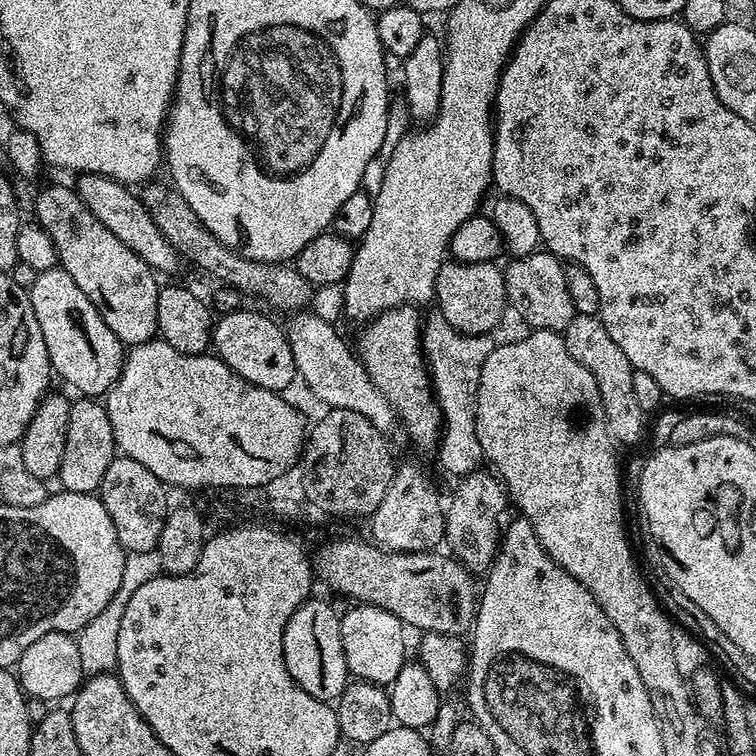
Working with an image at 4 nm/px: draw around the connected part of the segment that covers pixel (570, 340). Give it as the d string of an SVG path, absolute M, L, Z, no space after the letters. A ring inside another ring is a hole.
M577 314L562 335L566 342L566 350L570 350L570 354L574 354L574 358L582 362L582 366L586 366L590 374L594 374L594 382L598 382L598 390L602 394L602 406L606 410L606 422L613 441L623 446L623 444L636 444L643 436L645 439L646 414L634 398L634 378L632 377L634 369L626 358L626 354L622 354L618 342L610 338L603 319L600 316Z

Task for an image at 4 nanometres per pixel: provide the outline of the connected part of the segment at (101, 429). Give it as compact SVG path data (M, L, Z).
M96 398L76 399L68 405L66 446L62 450L62 466L58 473L59 487L66 492L95 493L99 489L102 474L106 472L106 466L117 455L116 439L107 407Z

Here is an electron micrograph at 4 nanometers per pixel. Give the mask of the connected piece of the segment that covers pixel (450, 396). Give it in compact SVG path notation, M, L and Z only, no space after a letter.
M437 309L425 315L422 324L422 347L433 380L433 393L442 415L441 442L436 454L444 471L463 478L477 471L483 463L481 443L476 434L476 400L482 368L496 342L490 334L468 335L448 323Z

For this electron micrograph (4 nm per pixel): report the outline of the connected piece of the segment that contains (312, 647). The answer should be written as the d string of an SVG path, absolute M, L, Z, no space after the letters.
M309 598L300 605L298 610L294 610L292 617L286 622L286 630L284 631L284 665L290 674L290 678L298 686L302 686L302 690L306 690L306 694L310 694L314 698L323 700L325 702L335 702L340 699L344 693L344 687L350 683L350 673L346 666L346 654L342 650L342 630L340 629L340 616L335 612L330 605L324 600L316 600L317 598Z

